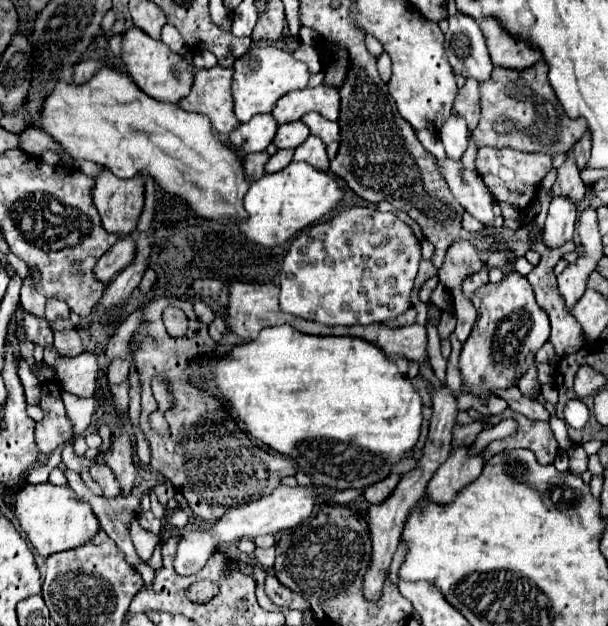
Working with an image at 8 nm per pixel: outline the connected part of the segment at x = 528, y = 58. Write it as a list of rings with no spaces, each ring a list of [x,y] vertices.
[[[483,18],[479,20],[479,26],[483,28],[483,34],[487,36],[489,54],[495,66],[523,70],[535,64],[537,60],[541,60],[541,54],[535,48],[531,48],[531,44],[527,44],[525,40],[517,40],[513,34],[509,34],[499,24],[499,20]]]

